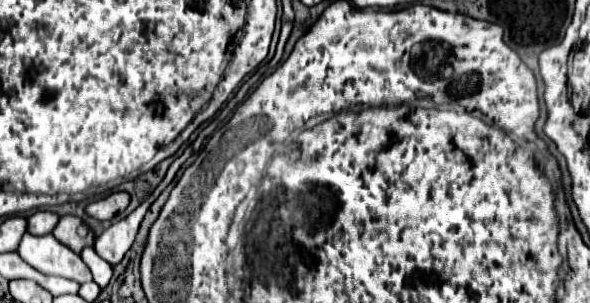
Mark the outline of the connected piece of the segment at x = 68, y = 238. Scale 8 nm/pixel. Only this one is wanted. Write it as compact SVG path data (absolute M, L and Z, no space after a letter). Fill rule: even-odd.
M64 215L64 217L60 217L60 221L58 221L58 225L54 227L52 235L54 235L60 243L64 243L66 247L70 247L74 253L80 253L84 247L94 245L94 235L92 235L92 231L90 231L86 237L80 237L80 235L76 233L76 229L78 229L80 225L82 225L82 221L80 221L78 217Z

